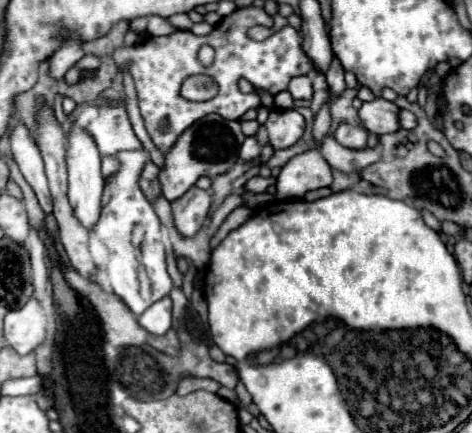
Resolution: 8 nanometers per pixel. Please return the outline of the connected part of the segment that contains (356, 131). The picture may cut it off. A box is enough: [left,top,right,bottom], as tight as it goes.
[335,124,367,148]

